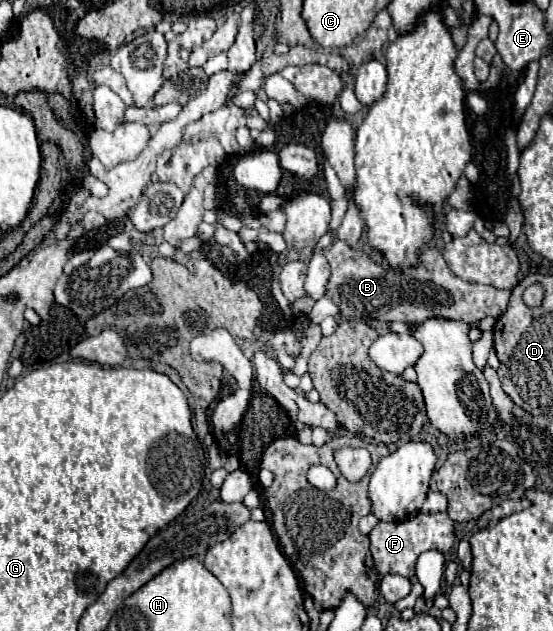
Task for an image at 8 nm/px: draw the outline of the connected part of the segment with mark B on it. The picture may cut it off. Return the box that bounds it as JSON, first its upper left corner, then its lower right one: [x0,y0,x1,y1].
[325,241,511,323]

